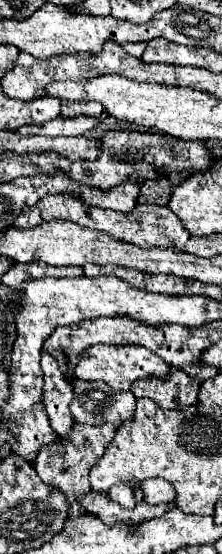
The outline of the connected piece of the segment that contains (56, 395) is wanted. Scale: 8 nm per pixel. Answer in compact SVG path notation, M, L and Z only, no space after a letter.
M42 351L42 371L44 371L44 405L48 419L52 423L52 429L58 435L68 435L70 427L74 423L70 415L70 401L72 401L72 387L64 379L64 373L60 371L56 359Z

